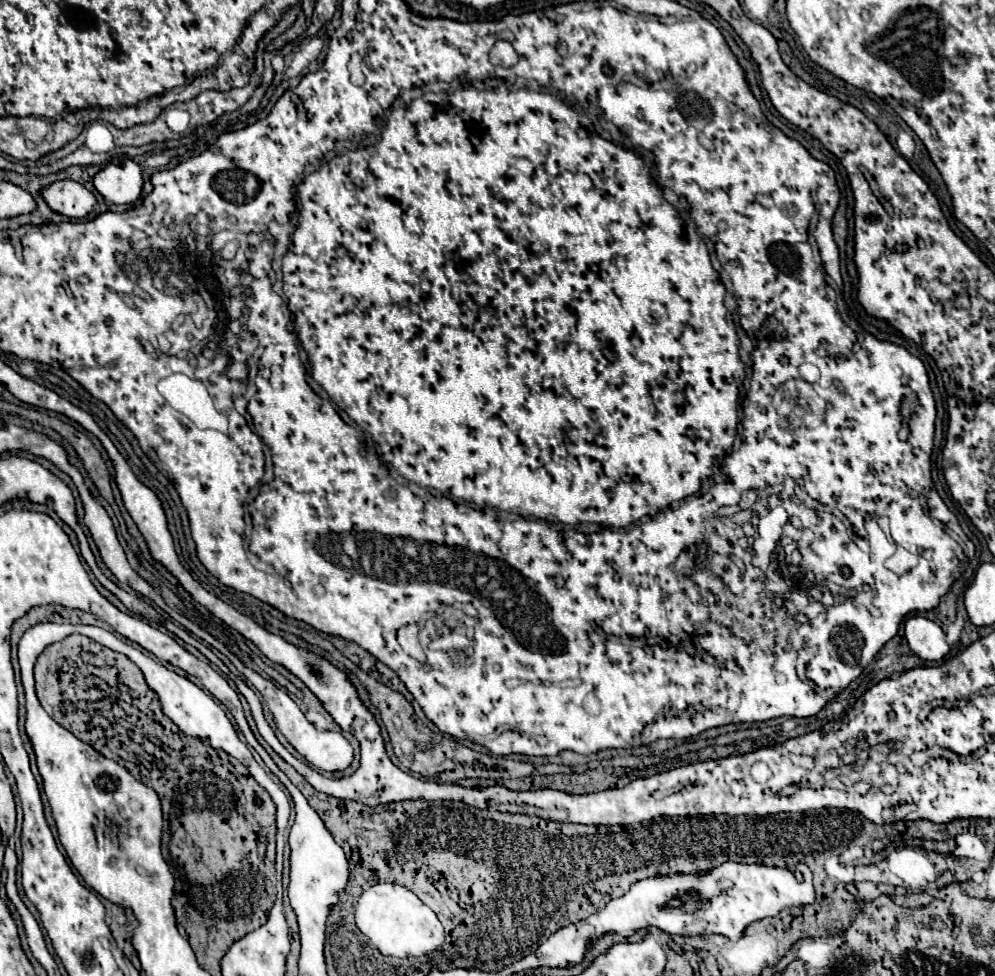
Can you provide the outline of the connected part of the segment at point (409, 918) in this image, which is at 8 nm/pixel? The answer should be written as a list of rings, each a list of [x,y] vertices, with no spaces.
[[[394,883],[376,885],[362,893],[360,905],[356,905],[356,925],[384,955],[422,957],[440,949],[444,943],[444,929],[434,911],[414,893]]]

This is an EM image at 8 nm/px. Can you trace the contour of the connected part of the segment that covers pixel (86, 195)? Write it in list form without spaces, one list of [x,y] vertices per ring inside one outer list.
[[[66,179],[66,181],[56,181],[40,191],[42,199],[48,203],[48,207],[56,213],[62,213],[72,219],[82,219],[86,217],[92,207],[96,205],[96,197],[78,181]]]

